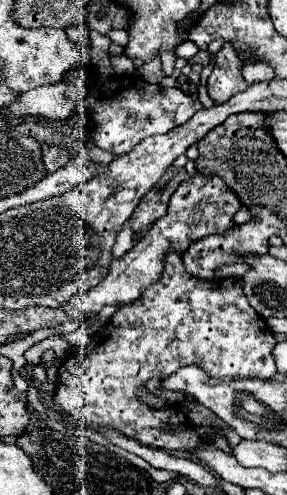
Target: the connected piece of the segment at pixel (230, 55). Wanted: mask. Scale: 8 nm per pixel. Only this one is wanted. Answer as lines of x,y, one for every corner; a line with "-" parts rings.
225,44
215,58
219,64
213,68
209,76
207,90
211,92
211,100
215,104
229,100
237,92
245,90
245,80
241,80
241,60
237,58
231,44

